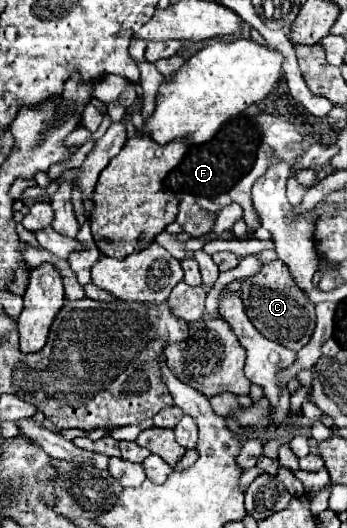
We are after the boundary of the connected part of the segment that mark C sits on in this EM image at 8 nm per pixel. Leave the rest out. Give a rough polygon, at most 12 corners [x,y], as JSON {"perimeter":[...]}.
{"perimeter":[[280,260],[242,286],[262,336],[304,348],[314,304]]}

